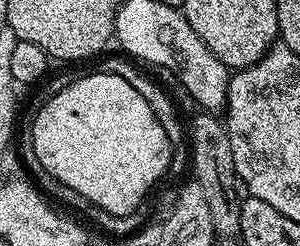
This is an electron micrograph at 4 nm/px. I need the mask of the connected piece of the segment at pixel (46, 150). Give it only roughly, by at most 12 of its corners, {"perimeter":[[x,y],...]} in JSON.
{"perimeter":[[78,75],[40,105],[32,159],[115,218],[171,168],[147,98]]}

